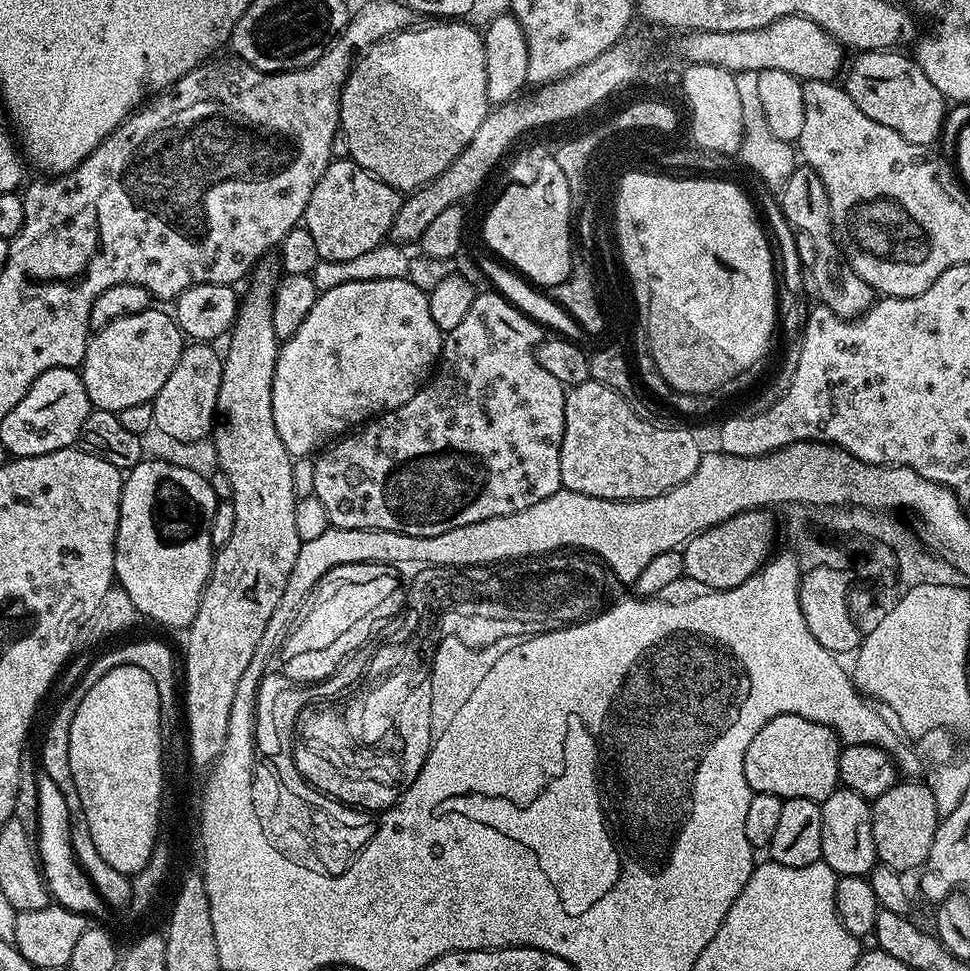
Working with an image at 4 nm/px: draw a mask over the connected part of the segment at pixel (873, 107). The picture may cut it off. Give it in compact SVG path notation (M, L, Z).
M900 50L861 52L855 59L843 73L842 87L850 94L858 110L862 110L866 118L874 118L874 122L890 126L890 130L902 134L906 142L932 146L944 128L946 101L938 86L922 74L915 59L911 55L903 56Z

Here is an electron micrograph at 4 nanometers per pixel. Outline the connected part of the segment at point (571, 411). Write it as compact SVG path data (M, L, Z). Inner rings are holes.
M592 379L567 389L560 451L560 483L567 491L603 500L658 498L698 470L702 449L690 429L651 424L630 405Z

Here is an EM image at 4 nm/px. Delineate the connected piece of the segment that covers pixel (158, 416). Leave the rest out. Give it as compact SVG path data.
M192 342L178 358L178 366L166 378L162 390L152 399L152 422L155 431L177 440L180 444L192 444L213 431L216 423L218 390L222 386L224 362L221 353L215 352L208 342Z

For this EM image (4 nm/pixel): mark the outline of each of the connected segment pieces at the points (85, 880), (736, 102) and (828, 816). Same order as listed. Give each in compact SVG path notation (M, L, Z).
M43 774L37 775L35 782L38 790L38 822L40 823L38 859L51 899L61 908L68 908L82 917L91 918L96 922L103 921L100 919L103 918L104 912L106 913L104 899L96 893L96 888L90 882L88 875L80 869L80 863L72 852L66 798L62 798L62 790L54 786L50 777Z
M688 64L683 69L682 93L692 111L692 140L697 149L721 152L728 156L739 153L742 146L742 101L734 87L734 75L713 64Z
M837 787L820 804L822 810L822 859L834 870L837 877L862 876L876 867L876 847L872 829L872 806L854 790Z

